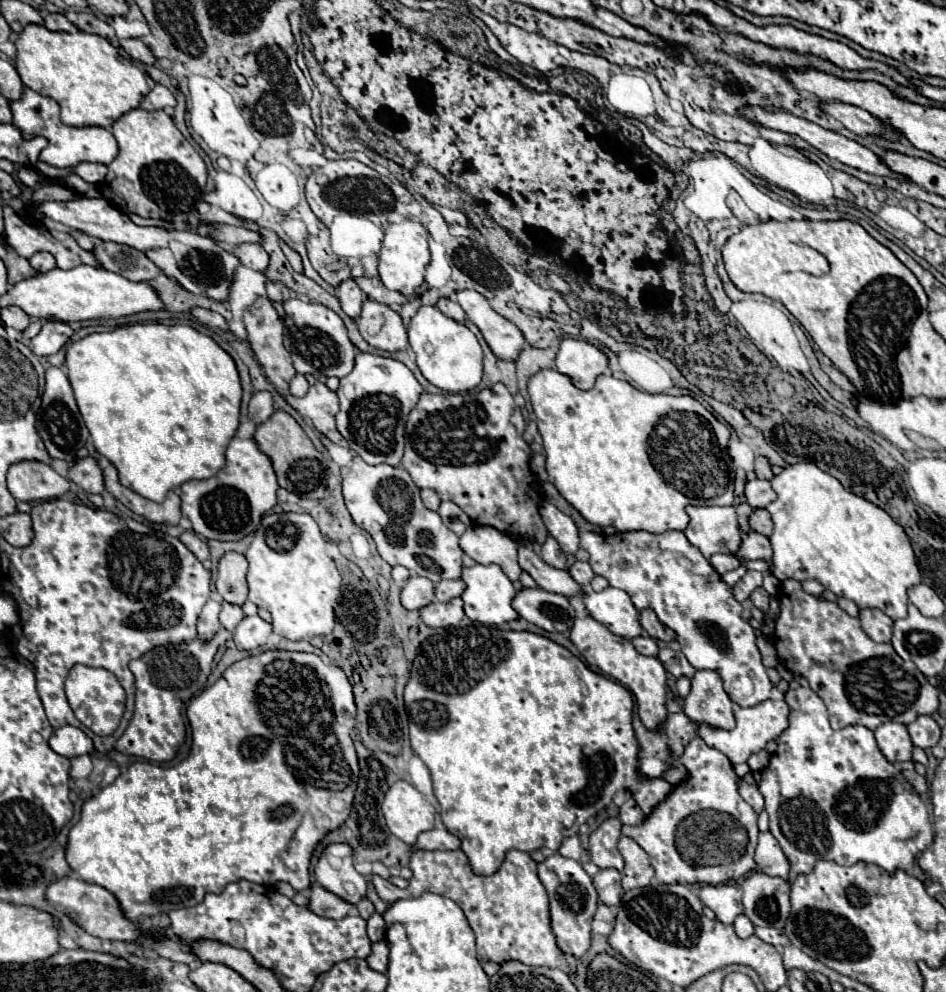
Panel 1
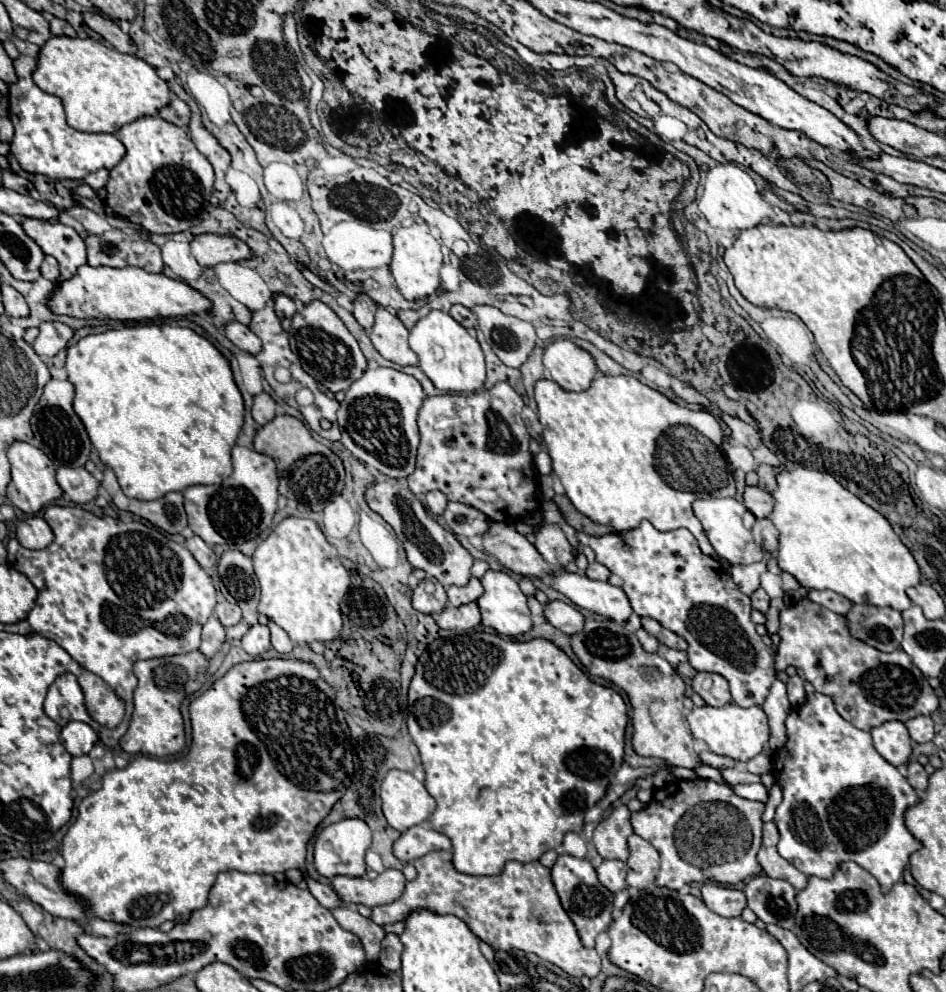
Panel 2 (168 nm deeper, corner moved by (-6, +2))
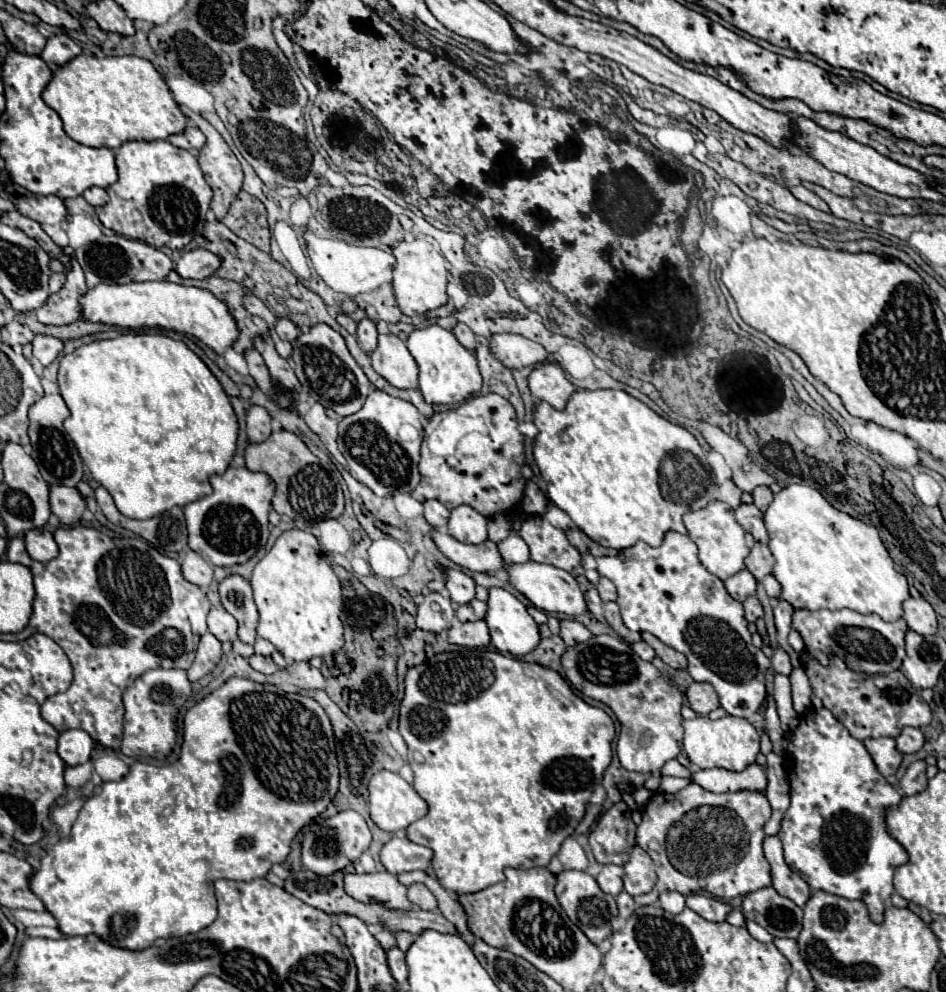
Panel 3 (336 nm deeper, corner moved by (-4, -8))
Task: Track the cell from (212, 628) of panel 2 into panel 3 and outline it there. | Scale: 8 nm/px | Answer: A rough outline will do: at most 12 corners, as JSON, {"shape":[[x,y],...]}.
{"shape":[[212,633],[202,635],[196,659],[186,671],[194,681],[208,675],[222,657]]}

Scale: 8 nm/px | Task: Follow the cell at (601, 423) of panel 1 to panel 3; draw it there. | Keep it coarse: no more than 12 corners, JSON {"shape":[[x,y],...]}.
{"shape":[[624,391],[534,409],[550,501],[620,551],[686,533],[696,437]]}

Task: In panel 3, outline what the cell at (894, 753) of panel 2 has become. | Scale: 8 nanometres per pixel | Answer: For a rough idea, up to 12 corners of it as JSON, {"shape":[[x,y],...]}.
{"shape":[[890,737],[866,739],[878,771],[890,777],[898,771],[902,753]]}

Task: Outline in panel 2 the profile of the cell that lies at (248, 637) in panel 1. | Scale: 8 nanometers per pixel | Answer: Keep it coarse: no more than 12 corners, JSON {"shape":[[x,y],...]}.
{"shape":[[252,625],[242,649],[252,657],[270,649],[270,629]]}

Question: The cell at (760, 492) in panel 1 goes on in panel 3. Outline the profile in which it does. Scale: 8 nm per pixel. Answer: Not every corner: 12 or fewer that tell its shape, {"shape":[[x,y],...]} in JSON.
{"shape":[[740,505],[738,523],[758,543],[768,543],[764,515],[756,505]]}

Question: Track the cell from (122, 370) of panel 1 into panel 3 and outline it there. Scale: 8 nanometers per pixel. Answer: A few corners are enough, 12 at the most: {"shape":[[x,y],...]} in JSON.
{"shape":[[160,333],[60,359],[64,421],[118,511],[210,495],[238,421]]}

